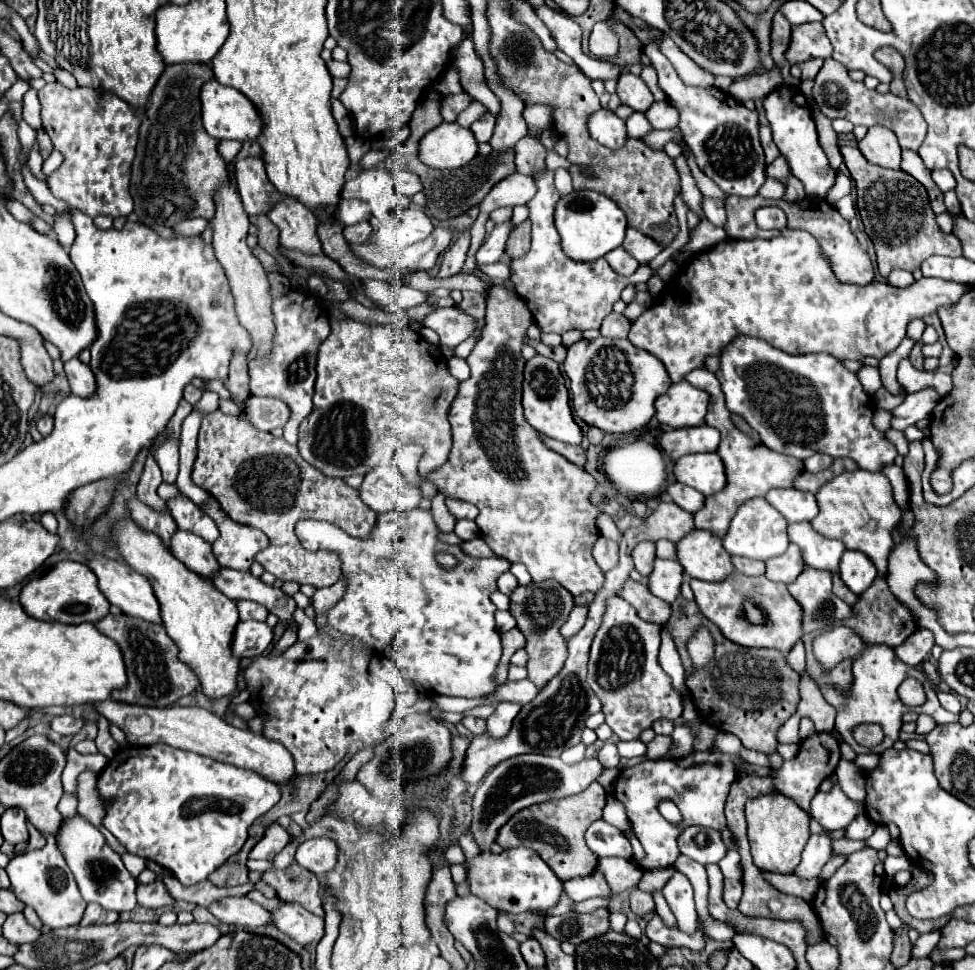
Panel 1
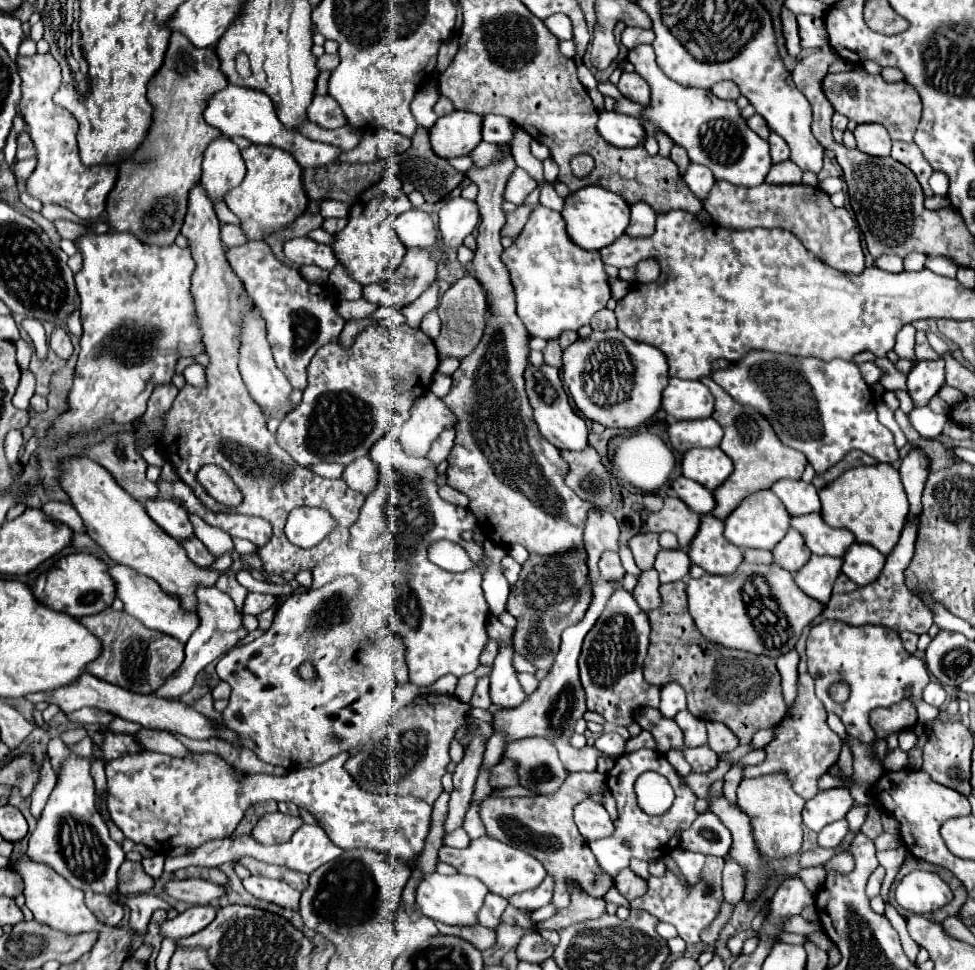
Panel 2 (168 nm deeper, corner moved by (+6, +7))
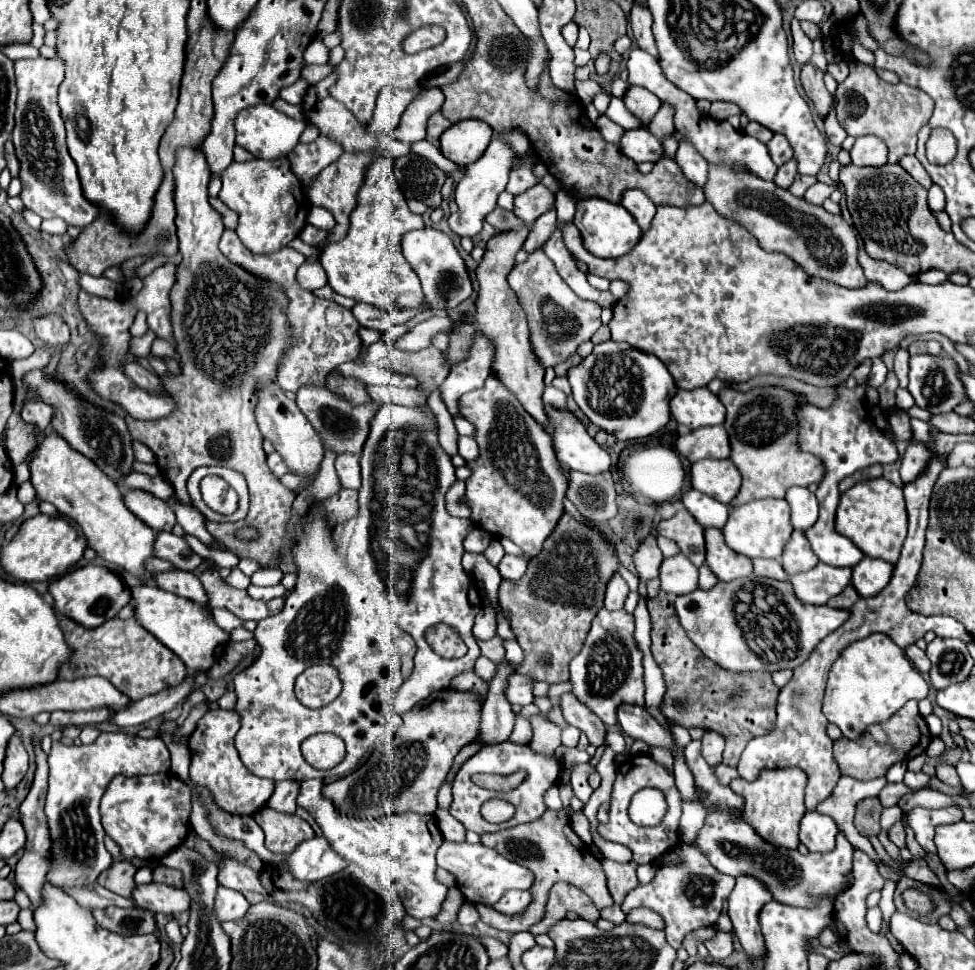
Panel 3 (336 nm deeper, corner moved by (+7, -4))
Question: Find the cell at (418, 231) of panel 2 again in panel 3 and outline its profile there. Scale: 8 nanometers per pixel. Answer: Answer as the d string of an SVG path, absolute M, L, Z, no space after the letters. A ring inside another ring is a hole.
M425 227L421 231L411 231L403 239L403 255L409 261L411 269L417 273L417 277L421 281L425 301L431 309L449 311L449 309L459 307L461 303L465 303L471 297L473 285L471 285L471 277L467 273L465 261L461 259L461 255L459 255L457 247L453 245L451 237L445 235L443 231L439 231L435 227Z

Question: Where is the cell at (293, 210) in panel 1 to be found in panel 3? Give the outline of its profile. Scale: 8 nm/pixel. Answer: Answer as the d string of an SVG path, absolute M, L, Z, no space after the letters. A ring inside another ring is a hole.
M303 263L301 271L297 271L297 283L301 283L303 289L315 291L327 285L327 275L319 263Z

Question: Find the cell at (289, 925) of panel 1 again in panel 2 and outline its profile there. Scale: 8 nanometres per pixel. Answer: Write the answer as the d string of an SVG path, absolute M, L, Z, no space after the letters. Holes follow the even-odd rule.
M250 876L242 882L244 882L244 888L258 900L264 900L264 902L270 902L270 904L276 904L282 908L290 908L294 912L298 912L298 908L300 908L300 892L290 888L282 880Z

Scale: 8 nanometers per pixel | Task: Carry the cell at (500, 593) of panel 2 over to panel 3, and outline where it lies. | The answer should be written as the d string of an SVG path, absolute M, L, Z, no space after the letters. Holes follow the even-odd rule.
M513 673L509 677L509 687L505 691L509 703L519 703L519 705L529 705L533 703L533 679L529 675L519 675Z

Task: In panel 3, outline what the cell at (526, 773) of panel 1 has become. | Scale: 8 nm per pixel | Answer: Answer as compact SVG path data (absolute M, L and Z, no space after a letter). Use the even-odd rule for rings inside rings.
M541 713L531 717L531 727L533 727L533 741L529 745L533 747L533 751L553 755L555 749L561 745L561 729Z

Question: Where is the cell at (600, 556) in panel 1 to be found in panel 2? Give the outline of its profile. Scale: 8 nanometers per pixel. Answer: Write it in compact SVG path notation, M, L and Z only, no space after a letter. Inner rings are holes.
M606 550L598 562L600 566L600 576L602 580L622 580L624 568L620 564L620 556L614 550Z

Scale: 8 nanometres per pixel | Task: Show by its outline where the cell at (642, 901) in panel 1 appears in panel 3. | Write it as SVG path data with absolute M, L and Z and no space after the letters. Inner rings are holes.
M603 859L603 871L605 871L605 877L607 877L607 887L609 887L609 893L613 897L615 903L621 903L621 899L625 899L625 895L639 885L637 881L637 875L635 875L635 869L637 869L637 863L629 861L629 863L617 863L617 861L611 861L611 859Z

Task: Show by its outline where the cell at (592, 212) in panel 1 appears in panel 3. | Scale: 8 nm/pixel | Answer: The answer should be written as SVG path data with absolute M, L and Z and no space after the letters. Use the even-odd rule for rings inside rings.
M579 199L577 201L577 213L575 213L575 225L583 235L585 249L591 251L597 257L621 257L627 255L643 237L641 227L637 225L635 217L621 205L609 203L605 199Z

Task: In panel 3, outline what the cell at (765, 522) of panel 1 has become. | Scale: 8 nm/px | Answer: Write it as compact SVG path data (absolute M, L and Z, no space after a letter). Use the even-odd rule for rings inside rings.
M759 499L759 501L739 505L729 511L729 521L723 527L725 543L729 543L733 551L747 555L751 559L755 557L779 559L793 533L793 525L789 517L791 517L791 509L785 499Z

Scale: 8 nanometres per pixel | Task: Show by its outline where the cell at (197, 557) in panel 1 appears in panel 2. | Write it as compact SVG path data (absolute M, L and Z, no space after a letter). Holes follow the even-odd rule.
M150 500L150 504L146 504L146 512L174 540L196 538L186 510L172 500Z

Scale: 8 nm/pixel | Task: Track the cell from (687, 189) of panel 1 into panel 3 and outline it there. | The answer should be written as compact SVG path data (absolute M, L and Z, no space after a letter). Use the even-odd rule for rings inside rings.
M661 105L661 109L657 111L657 115L653 117L653 123L649 127L649 131L653 131L653 135L659 135L659 139L663 139L665 135L673 133L675 125L673 125L673 107L671 105Z

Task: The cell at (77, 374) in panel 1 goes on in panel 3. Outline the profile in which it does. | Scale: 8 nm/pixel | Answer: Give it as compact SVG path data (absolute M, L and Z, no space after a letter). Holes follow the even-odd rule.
M57 313L37 317L37 319L33 319L33 325L35 325L37 337L47 345L57 345L57 343L69 341L69 327L63 321L63 317Z

